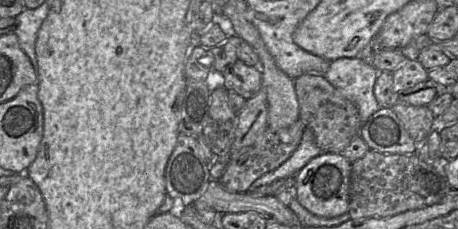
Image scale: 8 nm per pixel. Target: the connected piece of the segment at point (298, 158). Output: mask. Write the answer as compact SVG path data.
M306 128L304 130L301 142L293 154L277 169L268 172L250 186L258 188L264 185L270 185L275 181L297 174L311 159L323 153L316 145L313 132Z

